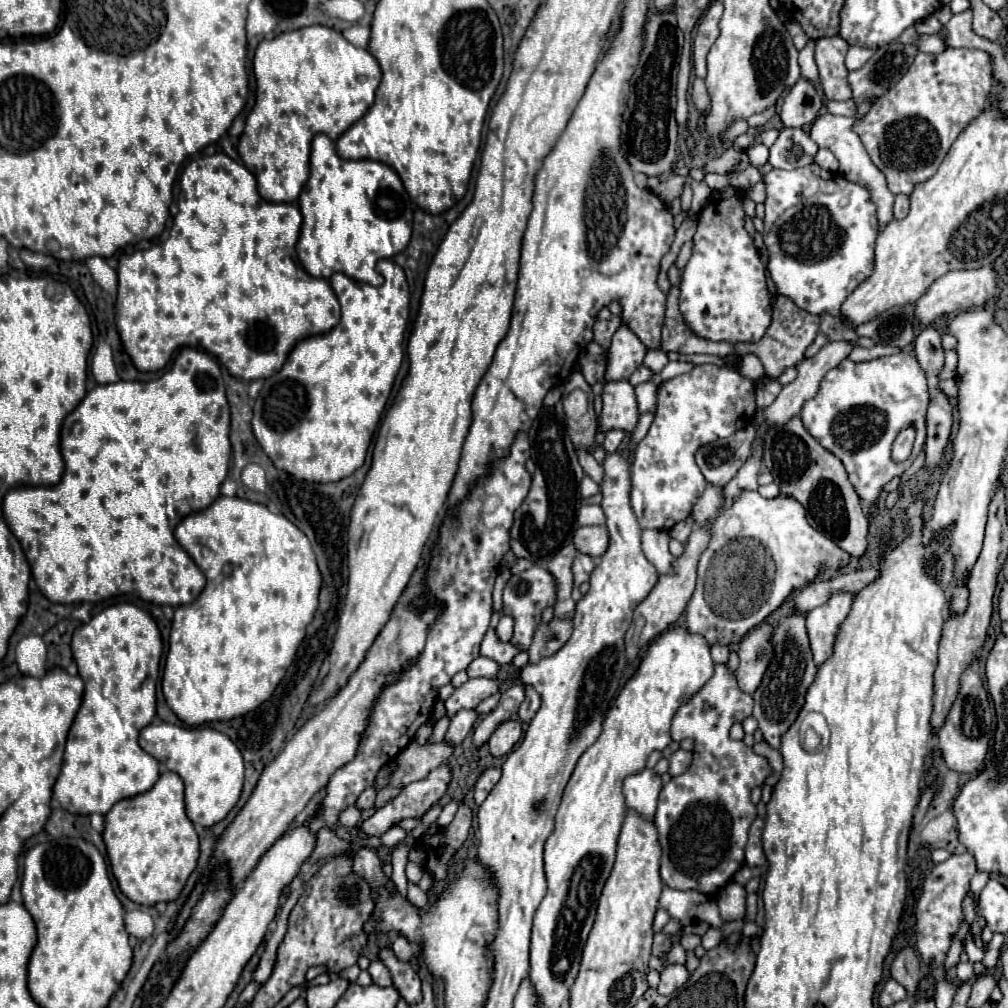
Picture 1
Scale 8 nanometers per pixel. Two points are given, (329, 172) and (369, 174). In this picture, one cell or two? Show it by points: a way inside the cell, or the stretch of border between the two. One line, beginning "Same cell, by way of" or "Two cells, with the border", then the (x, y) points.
Same cell, by way of (345, 176), (355, 176)

